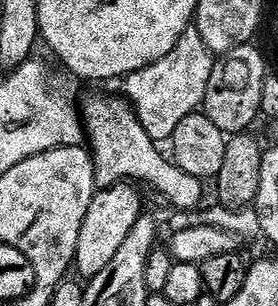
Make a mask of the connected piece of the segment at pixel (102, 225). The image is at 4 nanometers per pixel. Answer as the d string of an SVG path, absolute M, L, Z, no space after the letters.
M129 181L98 190L91 201L91 209L87 209L87 217L83 217L83 229L79 229L79 249L75 260L75 271L85 275L86 280L93 279L119 253L123 241L127 241L127 233L135 229L135 221L143 214L141 195L134 184Z

